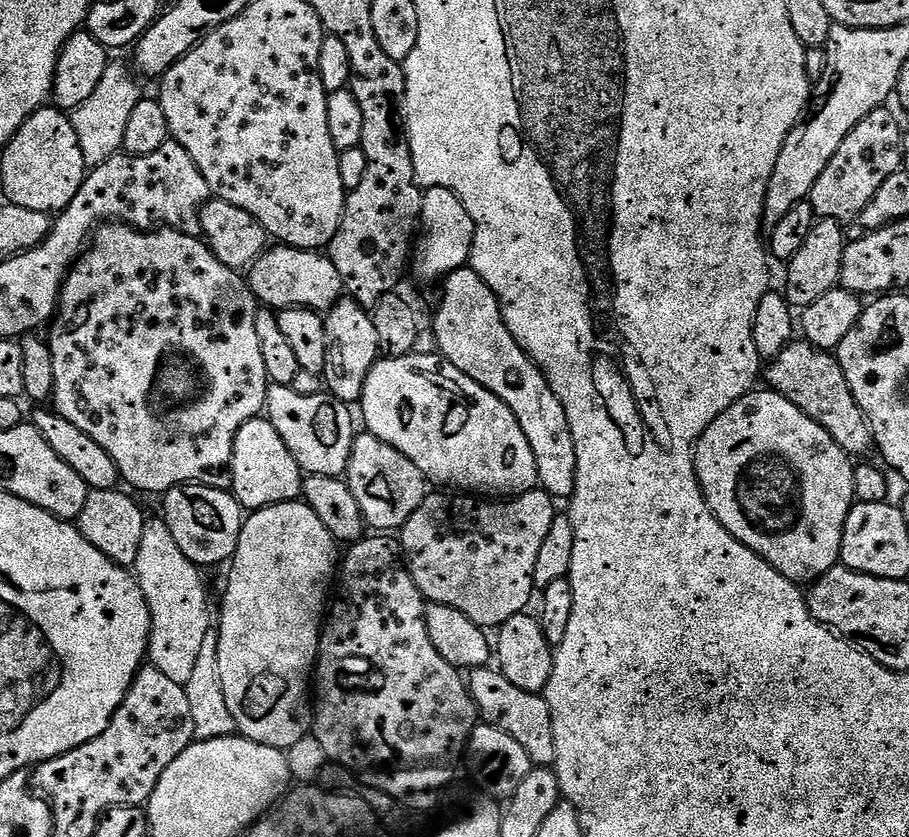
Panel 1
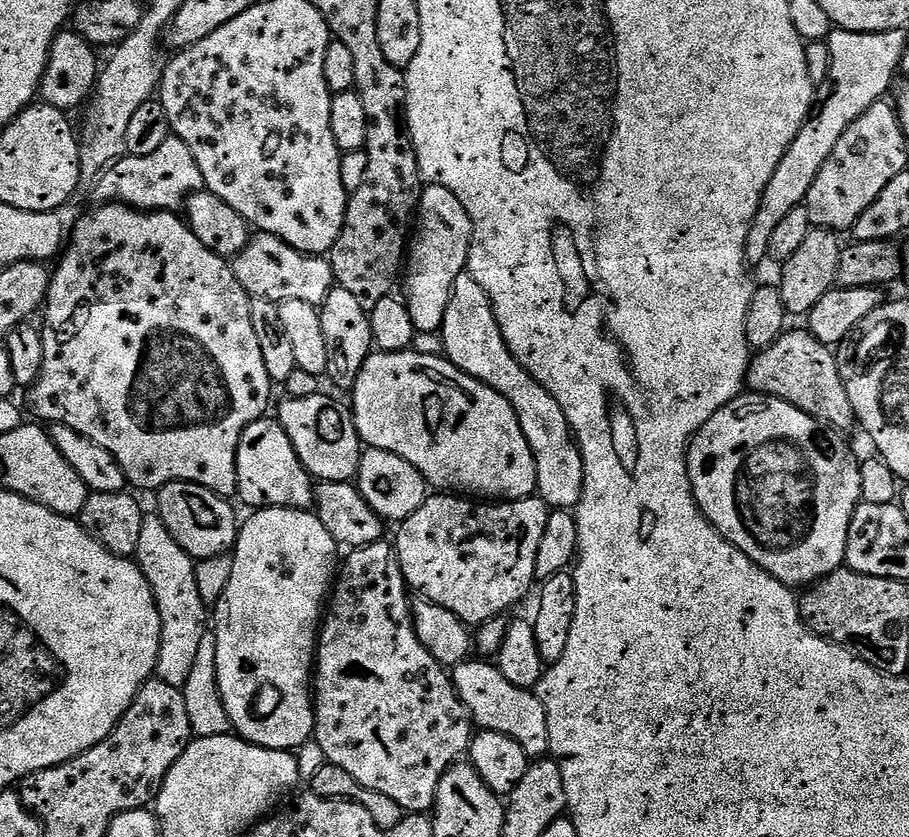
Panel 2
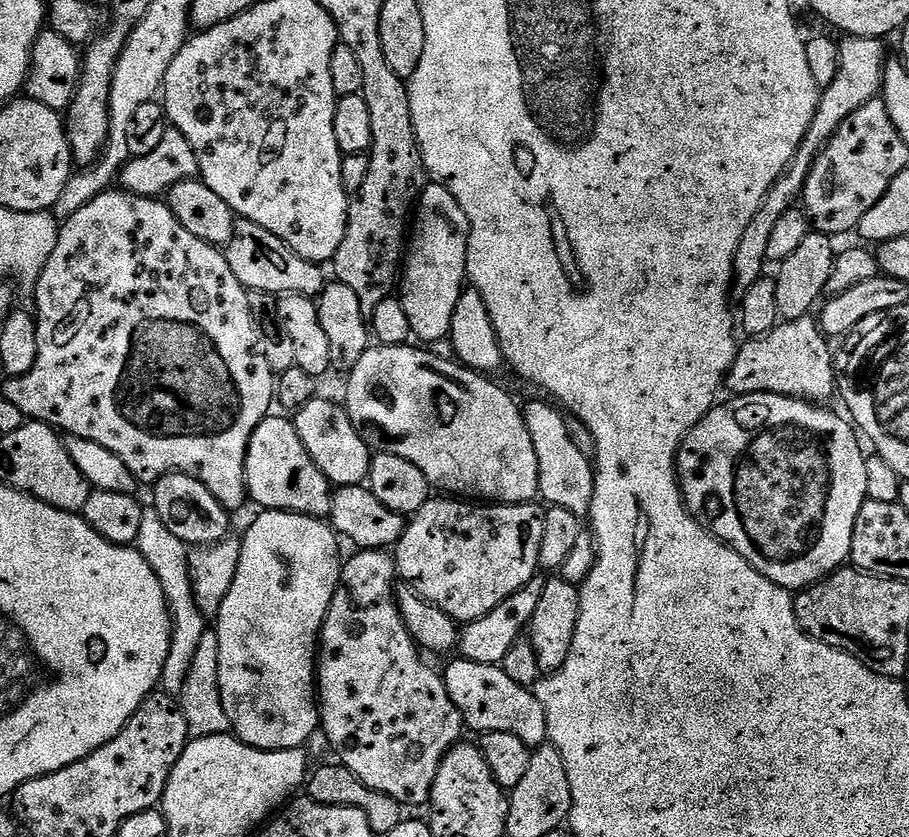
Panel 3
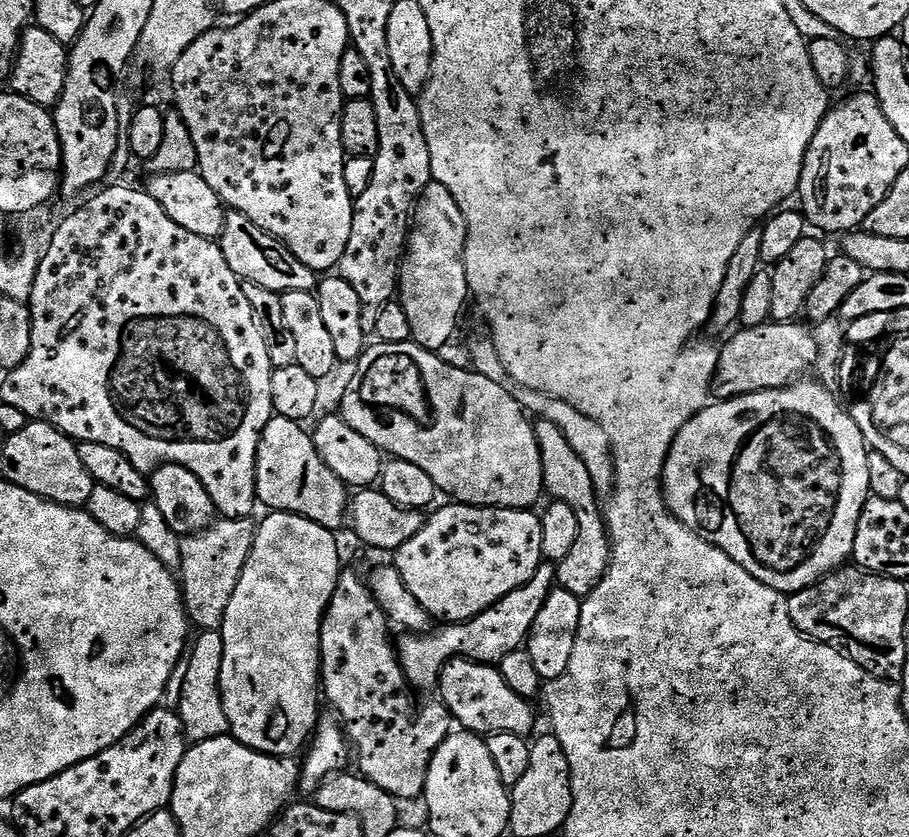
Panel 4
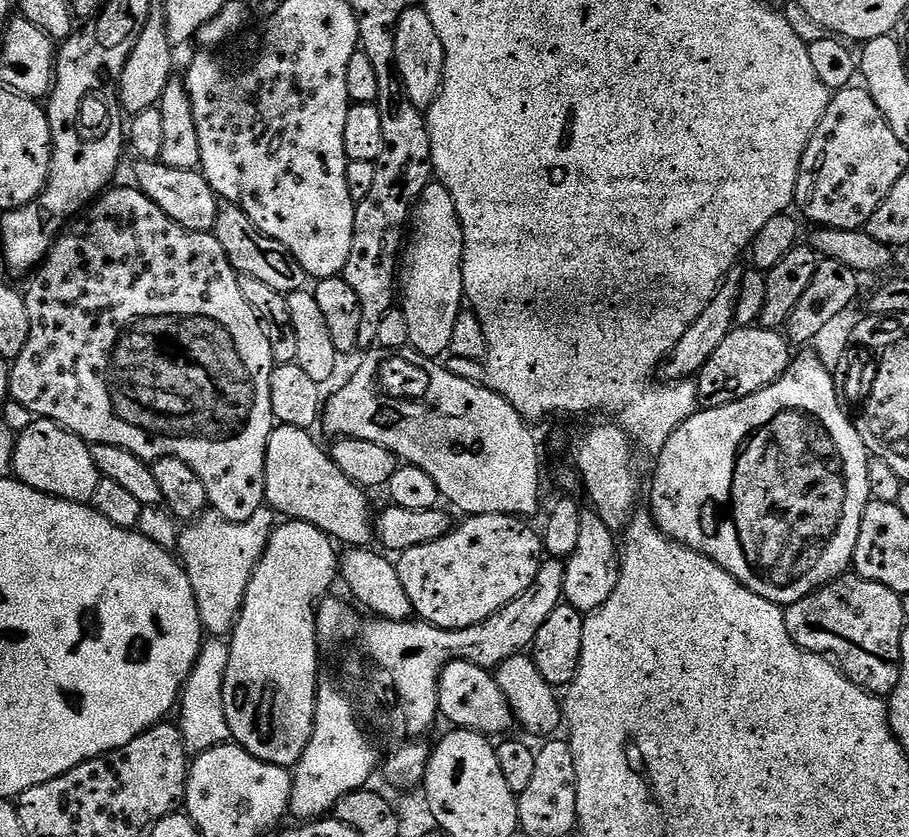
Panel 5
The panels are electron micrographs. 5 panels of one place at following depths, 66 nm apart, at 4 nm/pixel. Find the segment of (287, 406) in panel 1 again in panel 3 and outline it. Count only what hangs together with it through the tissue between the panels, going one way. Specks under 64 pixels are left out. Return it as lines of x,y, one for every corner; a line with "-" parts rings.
314,398
295,413
294,423
298,438
302,438
302,446
306,446
310,458
314,458
318,470
322,470
329,484
342,488
351,484
364,484
372,465
373,449
352,425
347,407
343,403
335,404
332,400
320,399

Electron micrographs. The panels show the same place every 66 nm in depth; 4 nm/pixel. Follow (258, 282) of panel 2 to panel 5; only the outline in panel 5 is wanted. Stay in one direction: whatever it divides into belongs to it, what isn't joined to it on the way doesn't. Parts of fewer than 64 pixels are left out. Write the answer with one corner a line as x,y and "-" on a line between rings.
221,203
214,234
222,250
226,250
226,258
240,276
253,276
258,278
258,282
266,282
266,286
285,294
301,291
307,285
304,283
309,283
310,278
302,270
298,258
294,258
294,254
290,254
282,242
262,234
262,230
250,222
239,204

